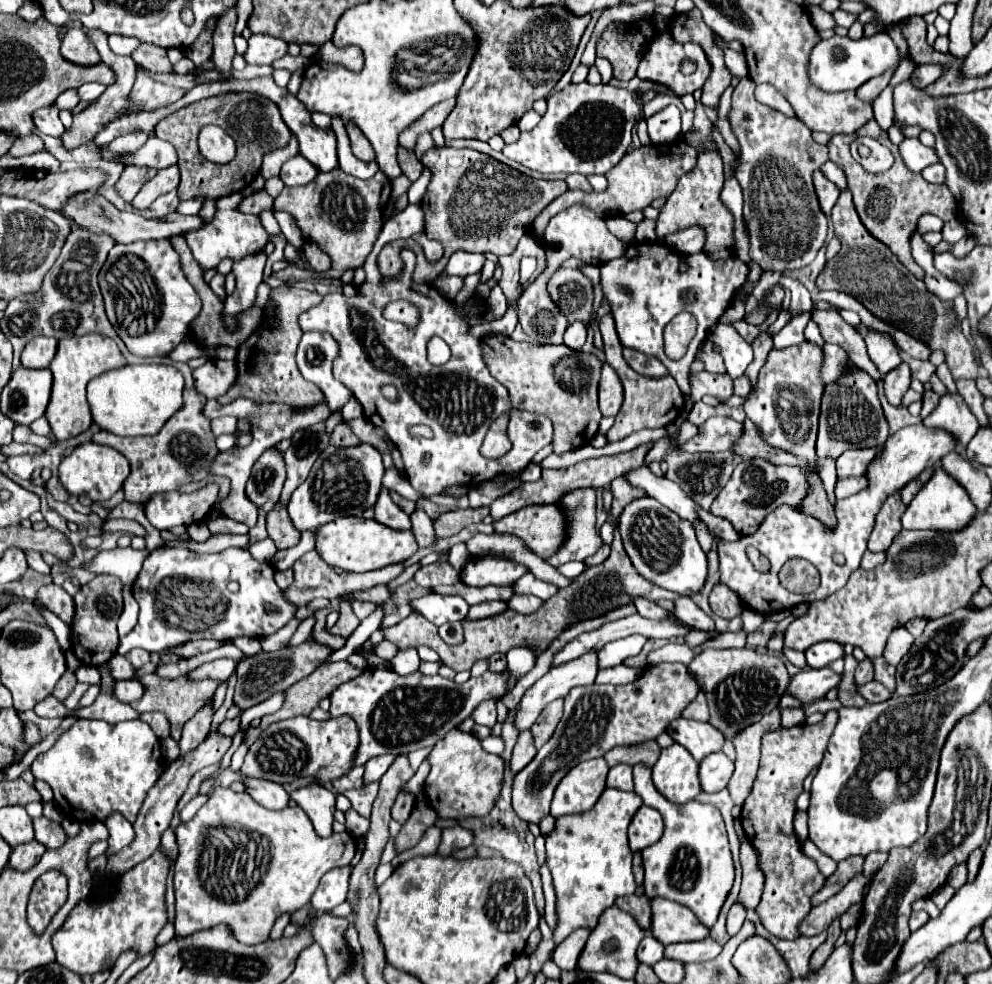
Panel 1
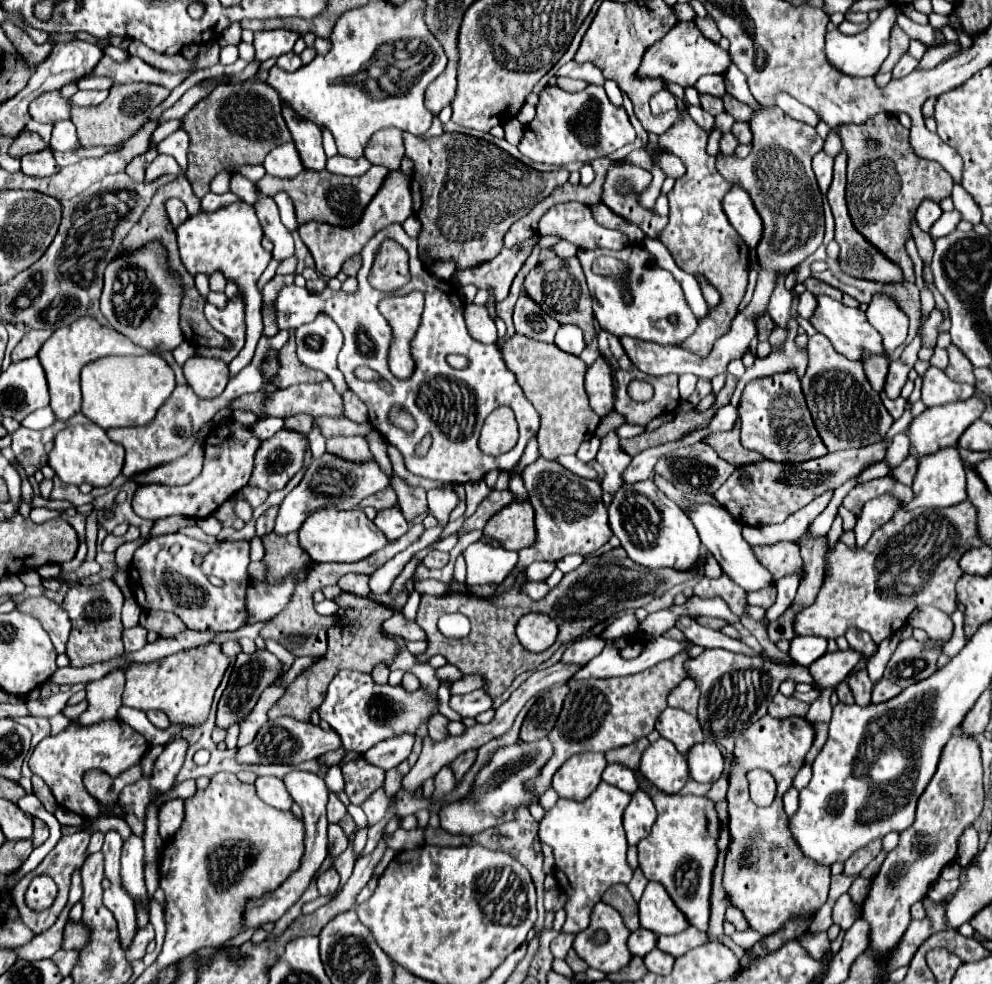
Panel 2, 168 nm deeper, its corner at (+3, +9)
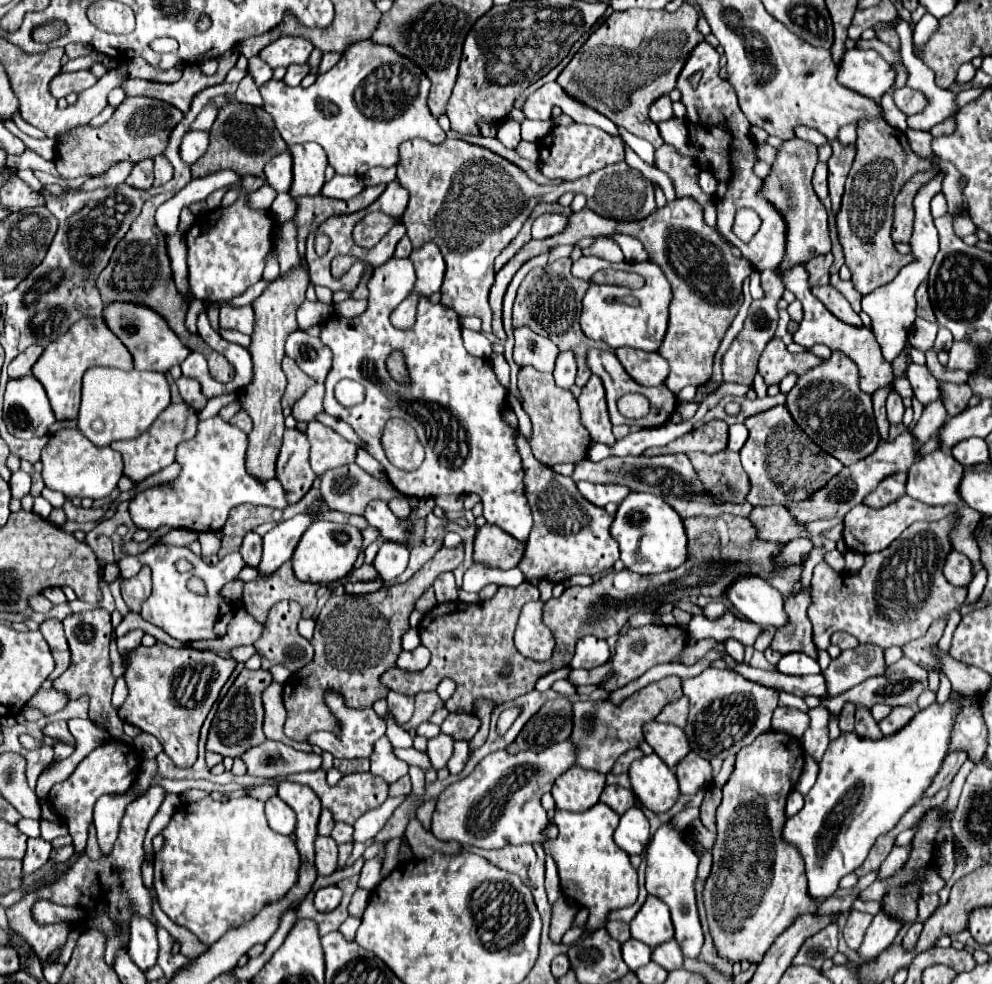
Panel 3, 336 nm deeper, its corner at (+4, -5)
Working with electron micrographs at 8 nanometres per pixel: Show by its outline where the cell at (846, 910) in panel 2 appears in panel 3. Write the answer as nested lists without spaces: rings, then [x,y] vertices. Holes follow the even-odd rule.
[[[856,910],[850,912],[848,924],[846,924],[844,932],[842,932],[850,948],[856,950],[860,946],[860,942],[864,940],[864,934],[866,934],[870,922],[872,922],[872,918],[874,918],[872,914],[864,914],[864,912],[856,912]]]

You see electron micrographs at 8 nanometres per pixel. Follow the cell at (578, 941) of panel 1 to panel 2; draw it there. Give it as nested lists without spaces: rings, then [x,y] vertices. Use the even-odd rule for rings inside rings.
[[[561,932],[561,934],[553,940],[553,944],[551,944],[553,956],[555,956],[555,958],[565,958],[567,952],[571,950],[571,946],[573,946],[573,940],[575,940],[575,934],[563,934],[563,932]]]

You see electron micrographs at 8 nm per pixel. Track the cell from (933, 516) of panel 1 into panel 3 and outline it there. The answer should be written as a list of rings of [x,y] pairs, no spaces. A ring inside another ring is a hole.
[[[934,450],[910,466],[908,482],[906,482],[906,494],[924,502],[924,504],[930,504],[930,506],[960,504],[958,486],[960,486],[962,474],[964,474],[964,466],[954,460],[950,450]]]

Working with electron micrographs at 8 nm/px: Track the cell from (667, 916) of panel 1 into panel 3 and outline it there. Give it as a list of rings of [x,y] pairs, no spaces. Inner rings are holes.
[[[648,896],[634,920],[630,922],[632,938],[656,948],[674,938],[674,926],[670,920],[668,906],[656,896]]]

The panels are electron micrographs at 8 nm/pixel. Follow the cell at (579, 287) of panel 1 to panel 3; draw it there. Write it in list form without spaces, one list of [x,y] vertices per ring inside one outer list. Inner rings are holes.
[[[562,258],[562,260],[550,262],[542,268],[530,270],[518,288],[518,294],[514,300],[514,310],[512,310],[512,324],[514,324],[514,328],[528,326],[536,334],[550,338],[560,350],[572,350],[574,358],[576,358],[576,366],[578,366],[576,386],[582,388],[592,374],[586,364],[586,352],[592,348],[600,348],[600,350],[610,350],[610,348],[604,342],[594,342],[594,340],[586,338],[584,332],[580,330],[578,320],[580,320],[580,310],[582,310],[582,298],[588,290],[588,282],[574,278],[570,274],[570,266],[572,266],[572,260]]]

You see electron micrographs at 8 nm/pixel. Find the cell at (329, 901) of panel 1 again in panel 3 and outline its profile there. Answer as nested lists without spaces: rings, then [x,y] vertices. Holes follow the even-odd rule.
[[[328,886],[316,892],[314,896],[314,906],[320,912],[332,912],[342,900],[342,890],[338,886]]]

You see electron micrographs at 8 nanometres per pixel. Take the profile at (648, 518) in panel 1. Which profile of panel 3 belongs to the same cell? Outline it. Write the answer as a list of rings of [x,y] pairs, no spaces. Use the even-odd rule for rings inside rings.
[[[630,492],[628,498],[618,506],[616,518],[612,522],[612,536],[620,544],[620,560],[624,566],[638,574],[658,574],[664,570],[674,570],[686,562],[686,532],[682,518],[668,506],[662,498],[654,494]]]

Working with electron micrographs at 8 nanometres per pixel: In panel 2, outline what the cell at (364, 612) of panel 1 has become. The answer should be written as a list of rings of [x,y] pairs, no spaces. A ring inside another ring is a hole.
[[[347,574],[337,584],[343,592],[357,594],[357,596],[369,596],[371,592],[369,592],[367,582],[369,582],[369,576],[365,576],[365,574]]]

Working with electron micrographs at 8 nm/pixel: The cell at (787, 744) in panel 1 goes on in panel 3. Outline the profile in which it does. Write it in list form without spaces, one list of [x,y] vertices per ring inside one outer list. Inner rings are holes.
[[[770,730],[738,752],[736,768],[724,784],[724,798],[716,810],[716,842],[712,846],[714,864],[710,876],[706,878],[702,896],[716,954],[732,964],[742,960],[758,964],[768,946],[772,946],[772,942],[792,924],[792,918],[816,910],[816,902],[808,894],[804,860],[800,858],[796,846],[788,846],[788,842],[780,838],[780,830],[788,820],[784,812],[786,798],[796,788],[802,768],[804,750],[800,742],[794,736]]]

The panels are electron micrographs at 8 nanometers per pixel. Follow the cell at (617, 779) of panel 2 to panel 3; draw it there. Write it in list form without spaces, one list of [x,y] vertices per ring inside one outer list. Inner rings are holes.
[[[606,786],[600,800],[610,806],[616,814],[624,814],[628,808],[632,808],[636,804],[636,798],[632,794],[632,790],[626,790],[622,786]]]

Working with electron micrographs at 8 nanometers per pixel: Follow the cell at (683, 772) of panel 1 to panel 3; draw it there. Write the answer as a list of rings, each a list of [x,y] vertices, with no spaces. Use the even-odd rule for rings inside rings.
[[[656,754],[632,762],[628,776],[638,802],[656,814],[670,810],[680,796],[676,774]]]

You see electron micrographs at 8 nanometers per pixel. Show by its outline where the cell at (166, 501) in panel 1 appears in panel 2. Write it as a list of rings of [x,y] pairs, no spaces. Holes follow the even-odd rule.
[[[229,420],[215,430],[211,430],[205,440],[205,464],[197,478],[185,486],[163,486],[163,484],[143,484],[137,488],[133,498],[133,510],[141,518],[159,520],[167,516],[187,516],[187,518],[207,518],[211,516],[225,500],[239,492],[253,470],[253,456],[261,440],[253,436],[249,426],[243,426],[235,420]]]

